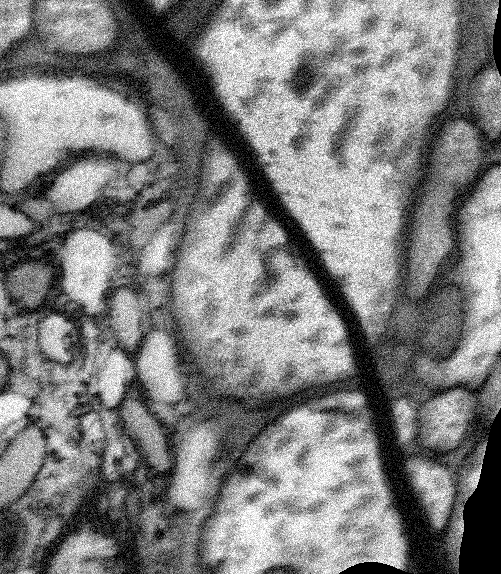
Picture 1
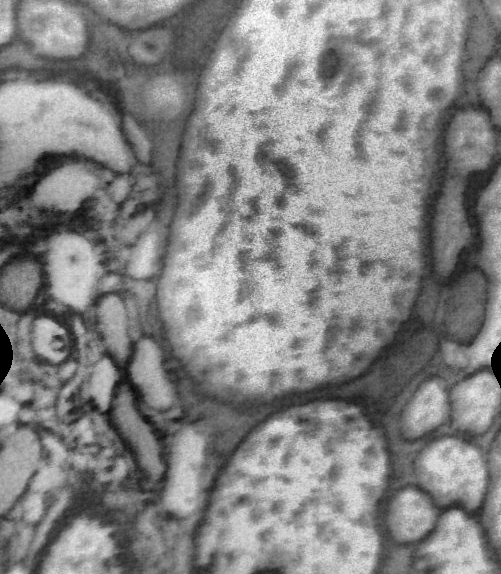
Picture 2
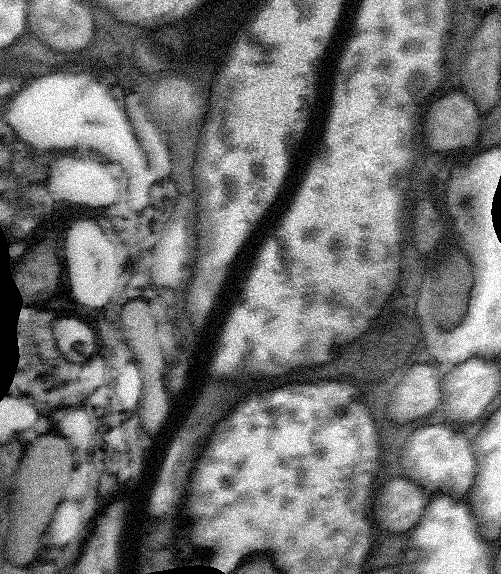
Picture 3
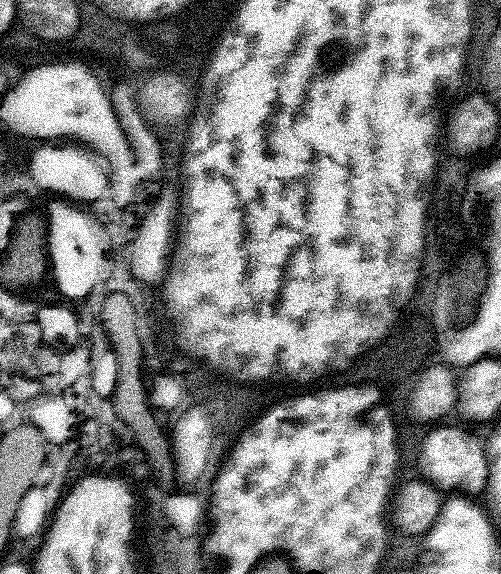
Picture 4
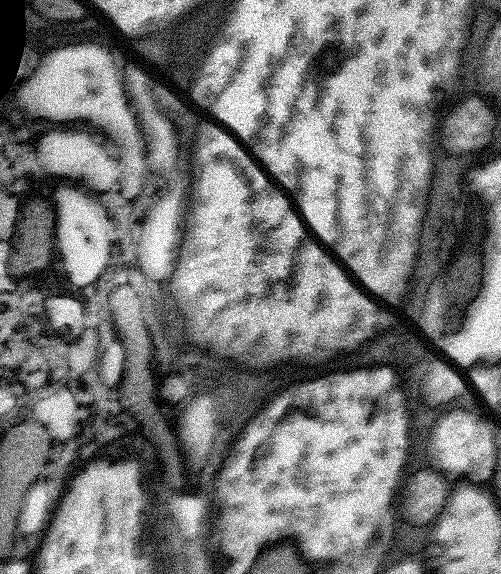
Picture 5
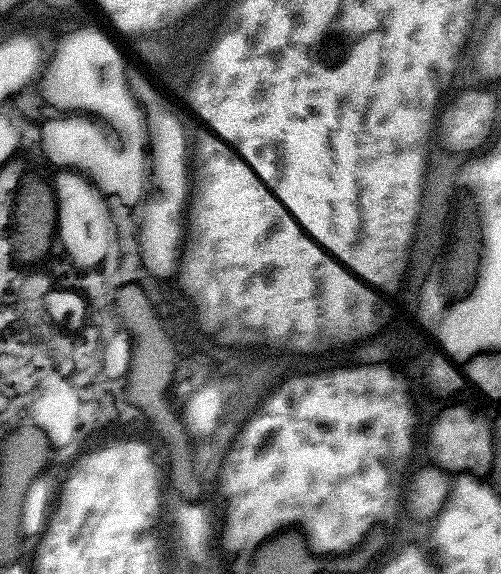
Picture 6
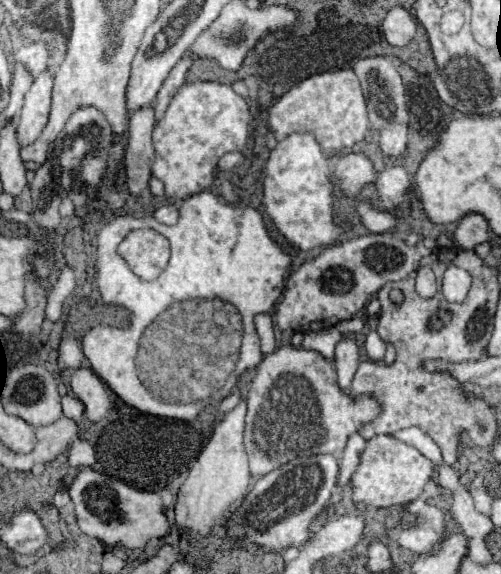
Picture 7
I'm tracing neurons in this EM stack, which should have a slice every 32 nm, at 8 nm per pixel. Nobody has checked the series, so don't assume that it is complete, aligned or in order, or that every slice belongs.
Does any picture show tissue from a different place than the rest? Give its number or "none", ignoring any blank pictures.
7

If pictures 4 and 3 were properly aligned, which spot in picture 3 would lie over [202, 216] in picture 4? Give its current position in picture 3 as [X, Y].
[226, 224]

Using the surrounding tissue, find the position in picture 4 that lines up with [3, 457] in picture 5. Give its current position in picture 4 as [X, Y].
[0, 461]

